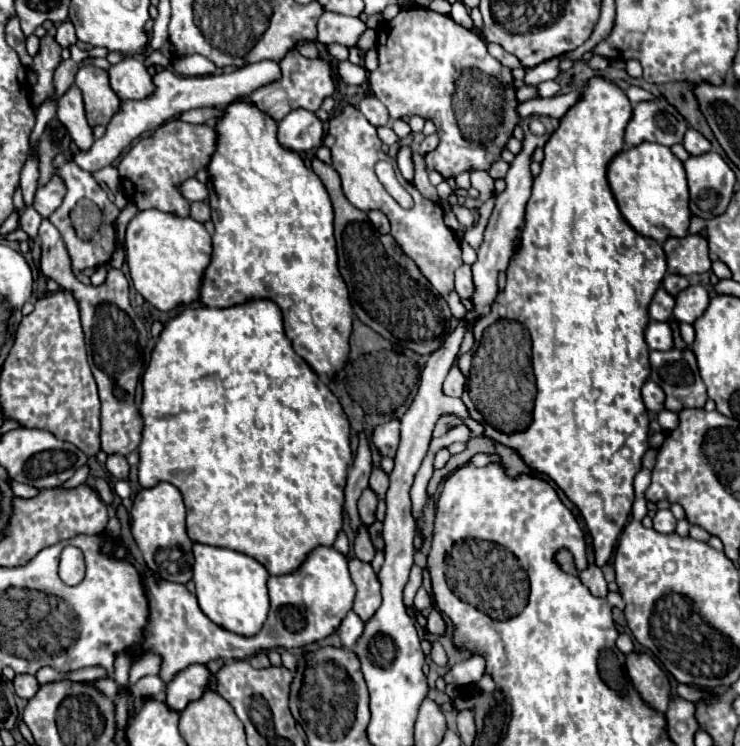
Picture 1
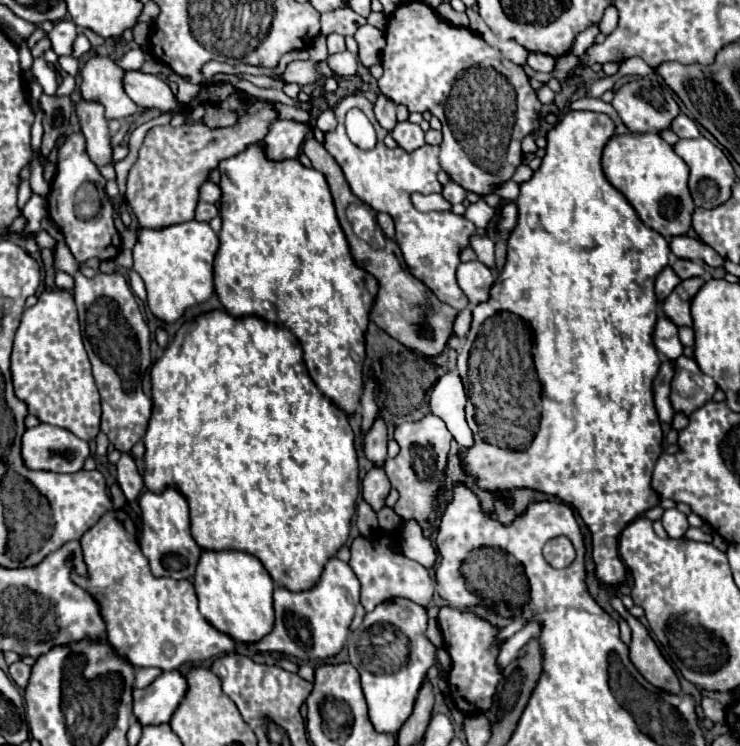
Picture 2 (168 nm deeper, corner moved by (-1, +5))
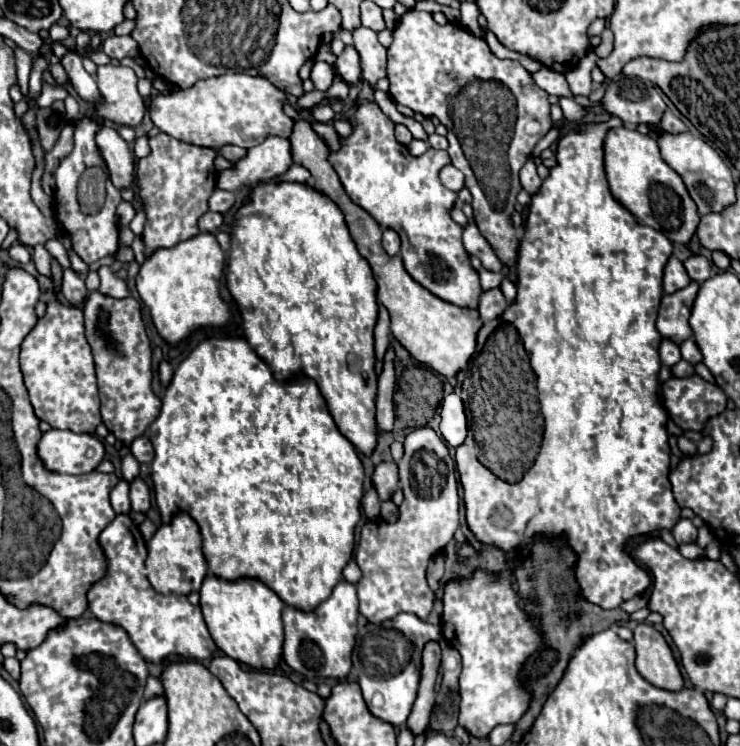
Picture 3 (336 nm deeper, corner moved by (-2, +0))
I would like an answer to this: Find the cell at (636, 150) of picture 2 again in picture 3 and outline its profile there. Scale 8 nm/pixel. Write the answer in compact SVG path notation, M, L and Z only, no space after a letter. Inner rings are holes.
M627 127L609 129L605 135L605 171L611 195L637 221L663 233L673 243L689 243L699 225L697 207L683 179L661 159L659 145L651 135Z

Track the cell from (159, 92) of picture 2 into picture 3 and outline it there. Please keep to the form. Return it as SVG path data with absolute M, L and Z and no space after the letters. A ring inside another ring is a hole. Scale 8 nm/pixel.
M225 73L197 81L191 89L185 91L155 95L149 113L159 131L179 141L209 149L221 149L223 145L249 149L255 147L257 141L265 141L269 135L291 135L293 119L283 113L283 103L285 93L271 85L267 79Z

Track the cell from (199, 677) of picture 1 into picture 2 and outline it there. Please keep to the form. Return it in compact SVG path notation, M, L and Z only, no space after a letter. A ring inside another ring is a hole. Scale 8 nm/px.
M162 672L162 676L158 676L148 688L134 688L134 716L142 726L168 722L186 692L188 682L182 672Z

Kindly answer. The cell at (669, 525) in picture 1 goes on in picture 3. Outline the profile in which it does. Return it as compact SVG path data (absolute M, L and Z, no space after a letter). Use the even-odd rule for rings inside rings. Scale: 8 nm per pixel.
M681 519L673 527L673 537L679 545L683 543L695 543L697 541L697 527L691 523L691 519Z

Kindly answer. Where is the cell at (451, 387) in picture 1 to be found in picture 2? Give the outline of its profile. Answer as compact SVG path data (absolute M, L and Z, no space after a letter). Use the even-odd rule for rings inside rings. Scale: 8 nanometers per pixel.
M452 370L452 372L440 376L436 380L436 384L432 386L430 410L432 410L432 414L440 416L446 422L454 440L462 448L472 448L474 438L472 438L472 430L466 424L464 404L466 404L466 394L464 394L460 374Z

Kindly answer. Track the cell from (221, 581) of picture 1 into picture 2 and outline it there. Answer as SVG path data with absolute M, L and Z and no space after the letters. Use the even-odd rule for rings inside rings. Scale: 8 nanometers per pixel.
M202 550L194 574L194 586L200 600L200 614L220 632L240 642L256 642L274 626L272 590L274 582L262 562L240 550Z

